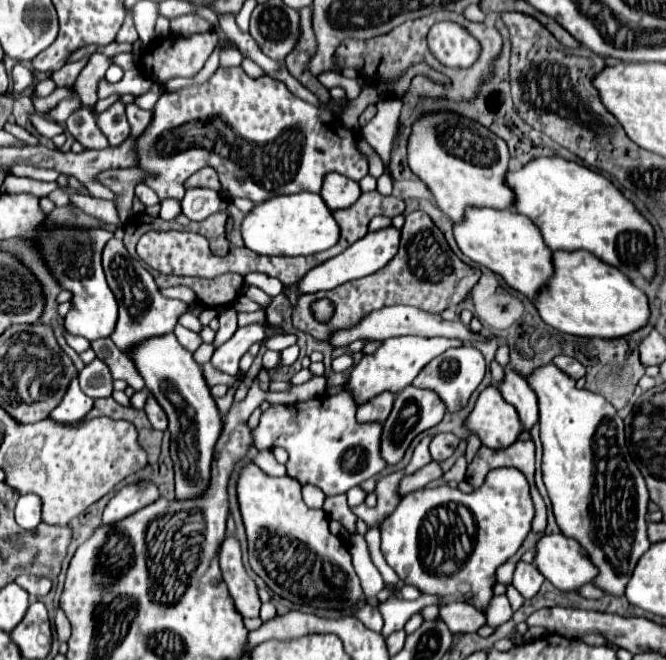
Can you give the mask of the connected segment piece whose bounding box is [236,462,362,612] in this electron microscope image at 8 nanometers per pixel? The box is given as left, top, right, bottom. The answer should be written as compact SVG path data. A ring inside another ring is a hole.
M246 464L240 470L238 482L236 482L236 494L238 494L238 506L244 520L246 536L248 536L248 554L250 554L250 566L252 570L268 584L272 592L278 596L294 602L294 604L306 604L314 608L340 608L350 612L356 608L356 604L362 598L362 586L354 572L350 552L342 538L334 536L328 530L328 516L324 510L312 510L304 504L300 484L292 478L272 478L264 474L256 464Z

